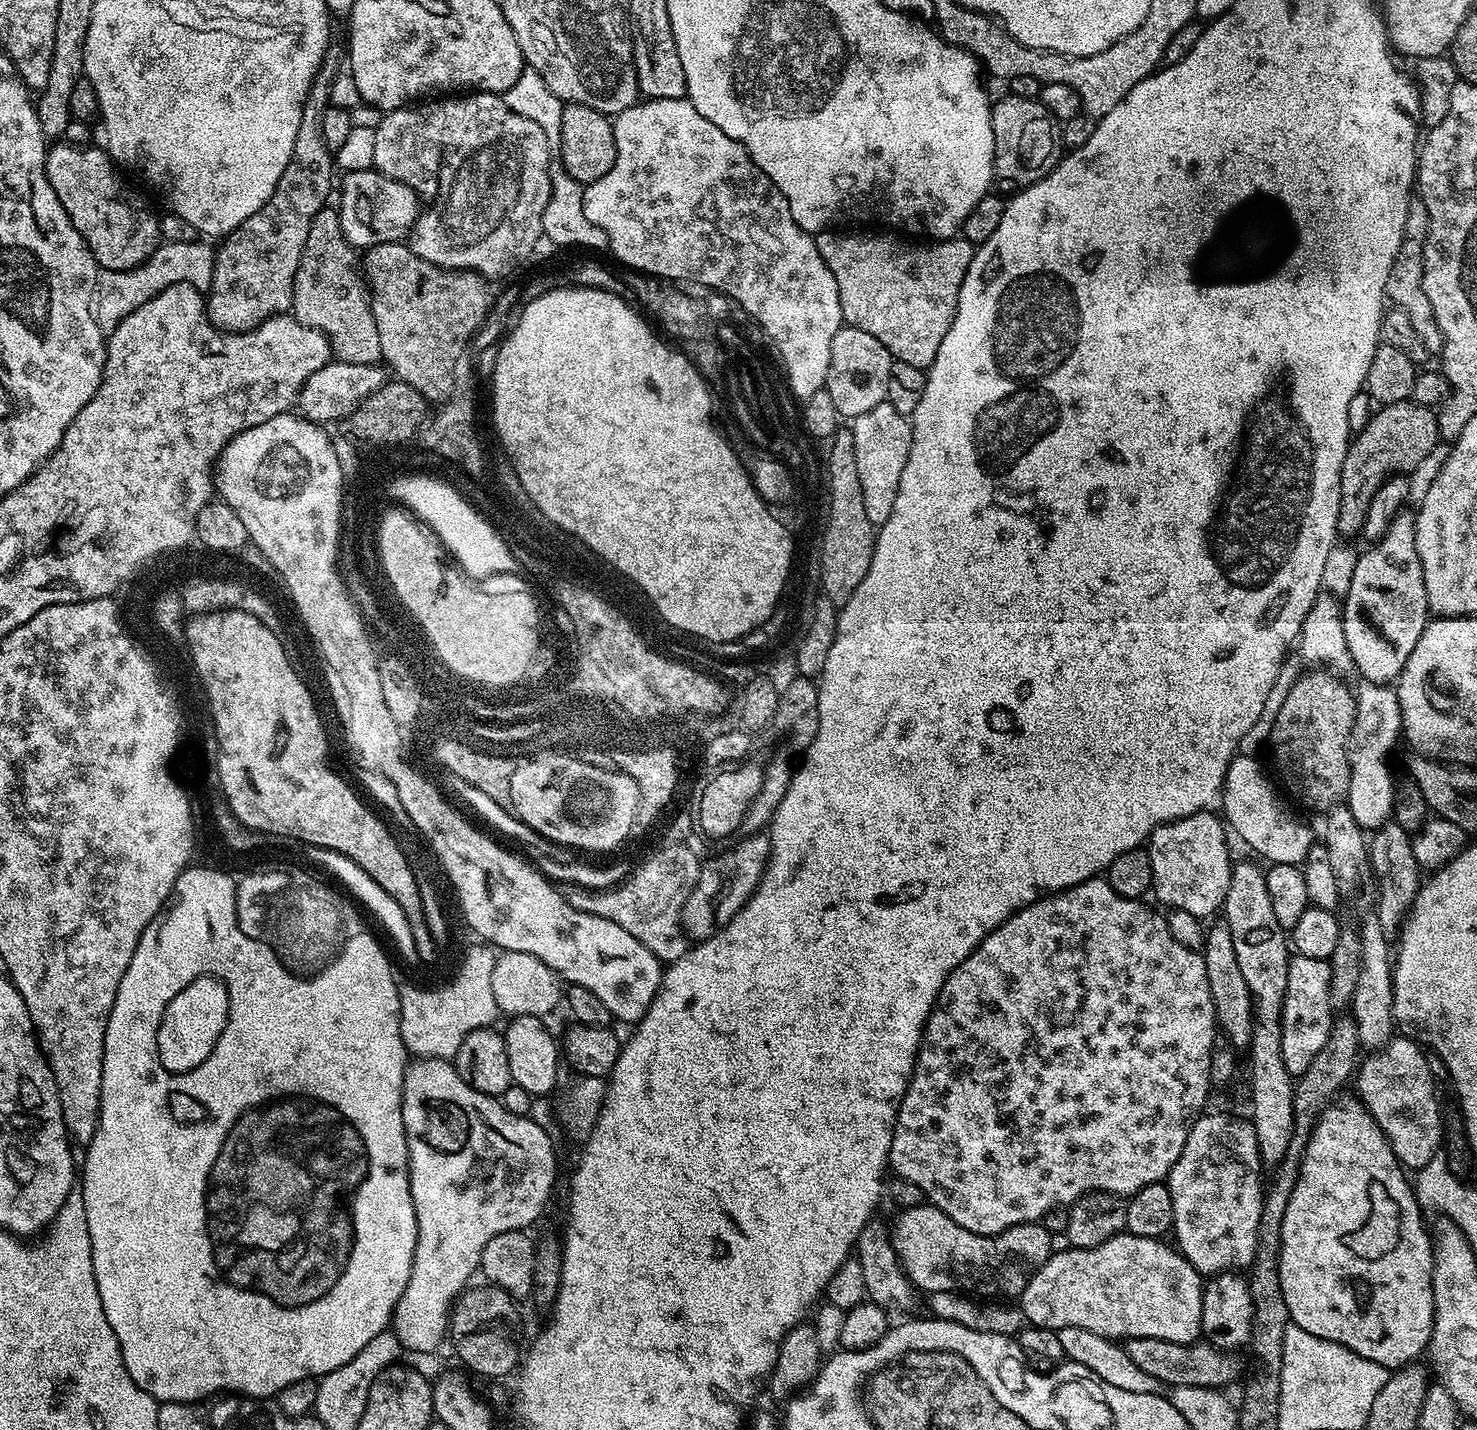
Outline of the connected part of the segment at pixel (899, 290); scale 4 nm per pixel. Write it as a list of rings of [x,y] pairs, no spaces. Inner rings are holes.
[[[829,230],[827,232],[817,232],[814,236],[818,246],[818,254],[822,254],[826,266],[830,266],[830,274],[834,274],[834,282],[838,282],[838,298],[842,306],[844,324],[849,328],[866,330],[866,334],[874,334],[874,338],[878,338],[878,342],[882,342],[882,346],[886,346],[886,350],[890,350],[893,360],[901,360],[902,362],[907,362],[910,366],[918,366],[927,370],[934,362],[934,358],[938,358],[938,346],[942,346],[942,338],[946,338],[946,330],[950,330],[950,326],[954,322],[954,314],[958,306],[958,294],[962,290],[962,282],[964,281],[966,270],[970,270],[974,246],[966,239],[953,238],[935,242],[920,242],[928,244],[920,244],[917,248],[907,248],[906,245],[899,244],[895,240],[897,237],[892,234],[884,234],[888,236],[855,236],[854,233],[848,231],[852,230]]]

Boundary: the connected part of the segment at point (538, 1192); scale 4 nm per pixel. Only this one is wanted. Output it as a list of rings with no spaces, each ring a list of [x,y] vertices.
[[[416,1058],[409,1063],[408,1070],[404,1073],[402,1122],[408,1139],[408,1177],[410,1178],[414,1210],[416,1211],[418,1234],[416,1235],[416,1253],[410,1272],[410,1282],[406,1284],[402,1298],[398,1298],[398,1306],[394,1310],[390,1325],[391,1331],[395,1332],[396,1337],[400,1340],[401,1349],[408,1351],[409,1348],[412,1352],[432,1352],[443,1340],[446,1340],[453,1305],[461,1293],[469,1287],[468,1279],[474,1274],[477,1275],[486,1244],[498,1234],[502,1234],[503,1231],[531,1229],[531,1224],[543,1214],[544,1207],[547,1206],[548,1199],[552,1196],[552,1187],[556,1184],[556,1152],[552,1149],[552,1140],[548,1137],[547,1130],[542,1125],[535,1124],[534,1121],[532,1116],[510,1114],[510,1110],[506,1110],[506,1106],[502,1106],[497,1097],[487,1096],[474,1090],[474,1086],[470,1086],[460,1077],[455,1063],[425,1058]]]

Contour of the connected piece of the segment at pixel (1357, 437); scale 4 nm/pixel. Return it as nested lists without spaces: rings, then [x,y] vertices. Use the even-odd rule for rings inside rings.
[[[1411,398],[1403,400],[1402,402],[1394,402],[1393,404],[1386,404],[1375,409],[1377,412],[1373,416],[1369,415],[1367,417],[1368,425],[1365,429],[1357,431],[1355,435],[1351,437],[1350,443],[1348,445],[1348,453],[1346,458],[1342,462],[1342,474],[1340,475],[1340,509],[1338,510],[1338,522],[1336,523],[1337,533],[1344,538],[1352,538],[1348,536],[1359,537],[1364,530],[1364,523],[1366,522],[1366,514],[1370,510],[1370,502],[1374,498],[1374,494],[1378,494],[1378,490],[1382,486],[1382,482],[1386,482],[1389,476],[1394,476],[1397,474],[1412,474],[1419,464],[1424,464],[1428,460],[1428,455],[1435,450],[1436,444],[1441,443],[1440,439],[1440,421],[1438,419],[1437,413],[1433,411],[1431,407],[1426,405],[1416,404]]]

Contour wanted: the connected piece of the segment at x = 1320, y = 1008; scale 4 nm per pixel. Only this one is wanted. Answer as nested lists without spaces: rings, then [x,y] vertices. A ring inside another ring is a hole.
[[[1293,955],[1289,959],[1290,978],[1286,986],[1286,998],[1284,999],[1284,1030],[1282,1032],[1282,1054],[1286,1062],[1286,1068],[1294,1078],[1299,1078],[1318,1054],[1318,1050],[1326,1046],[1326,1040],[1330,1036],[1334,1009],[1330,998],[1331,963],[1318,958],[1306,958]]]

